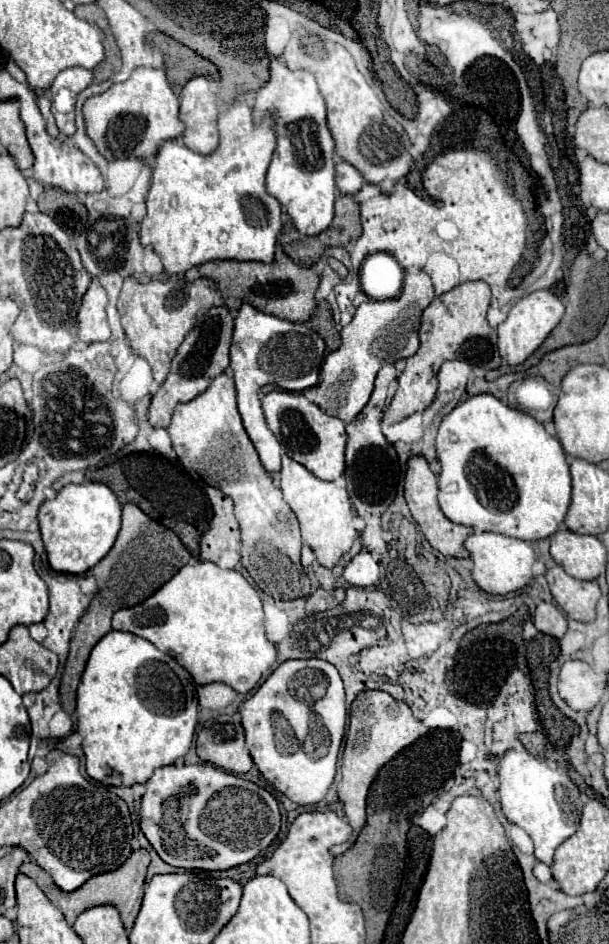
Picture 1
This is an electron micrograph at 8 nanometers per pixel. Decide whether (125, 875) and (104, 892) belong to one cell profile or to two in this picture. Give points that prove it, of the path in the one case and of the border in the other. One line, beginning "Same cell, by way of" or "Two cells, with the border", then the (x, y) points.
Same cell, by way of (118, 889)

